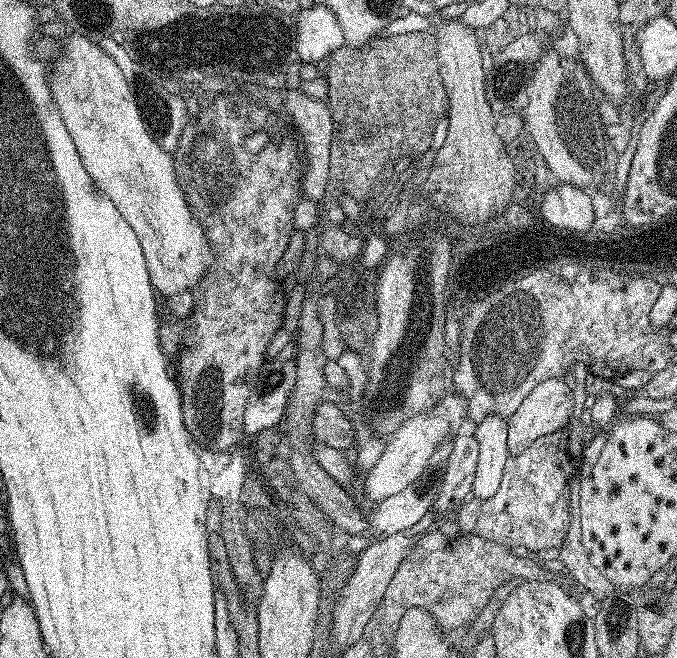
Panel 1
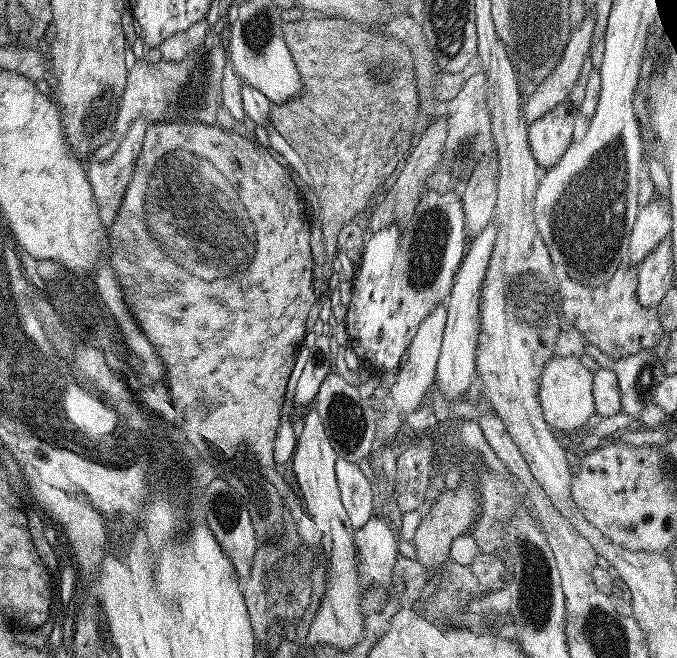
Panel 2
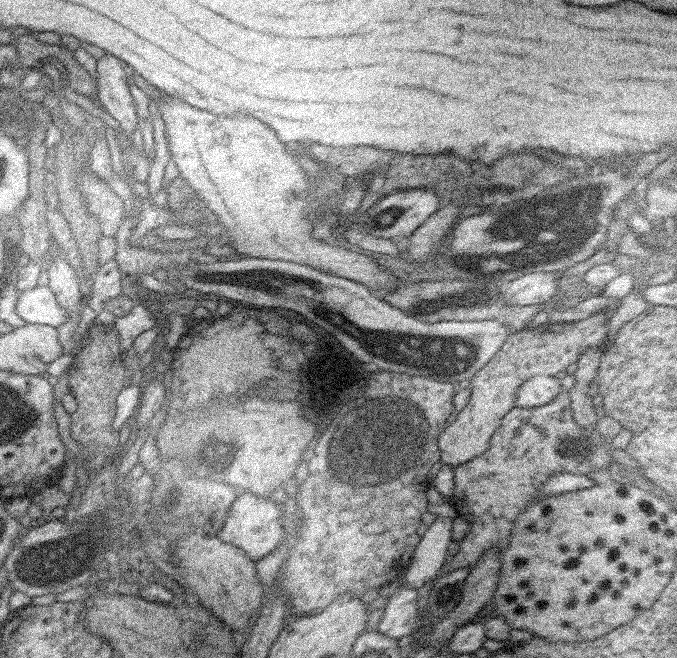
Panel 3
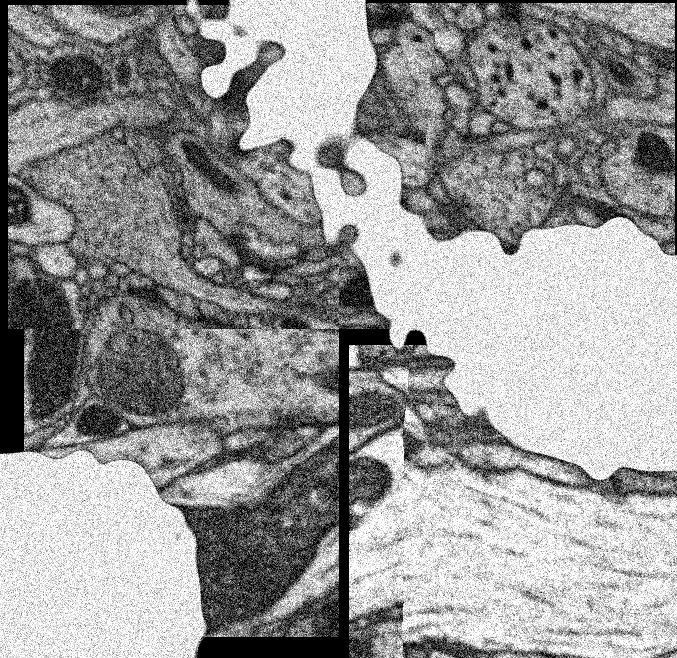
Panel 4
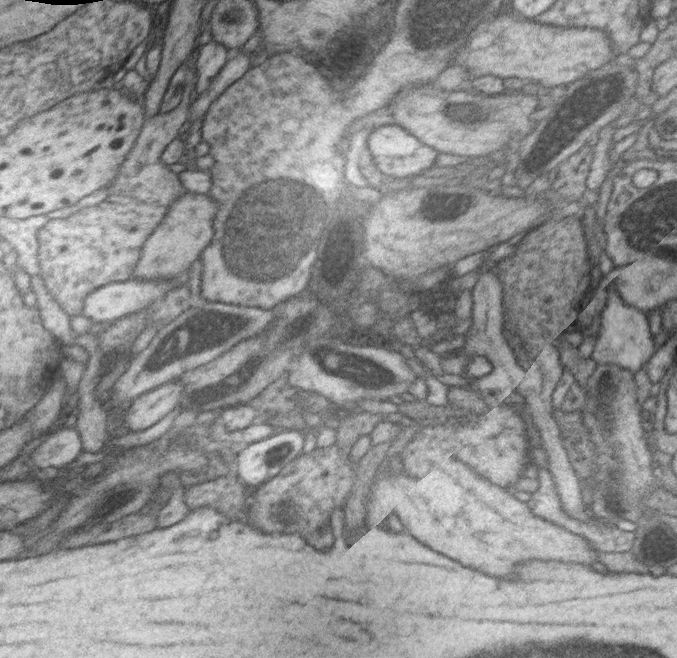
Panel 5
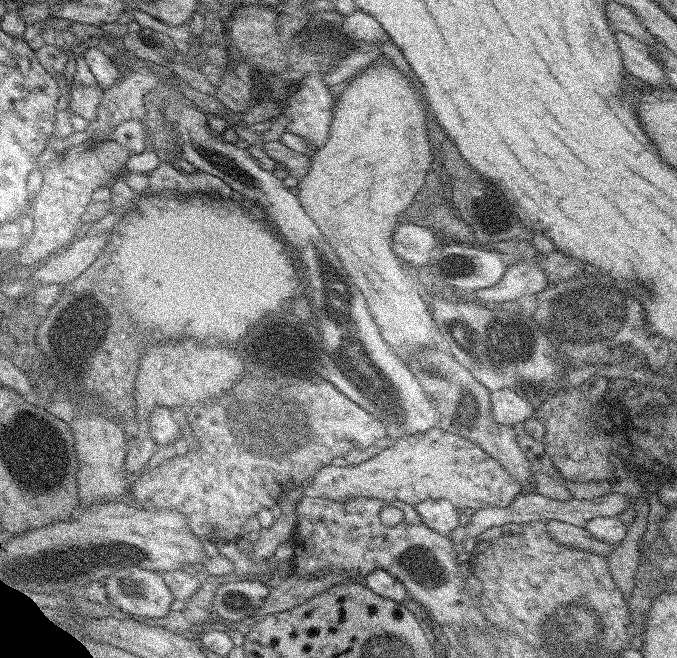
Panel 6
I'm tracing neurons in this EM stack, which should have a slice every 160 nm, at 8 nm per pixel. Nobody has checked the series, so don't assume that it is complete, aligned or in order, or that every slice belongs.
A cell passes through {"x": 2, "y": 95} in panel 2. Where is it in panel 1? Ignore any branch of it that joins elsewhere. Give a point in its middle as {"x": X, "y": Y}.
{"x": 95, "y": 103}

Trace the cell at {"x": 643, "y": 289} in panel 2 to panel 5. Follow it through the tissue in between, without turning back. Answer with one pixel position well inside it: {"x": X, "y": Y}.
{"x": 233, "y": 20}

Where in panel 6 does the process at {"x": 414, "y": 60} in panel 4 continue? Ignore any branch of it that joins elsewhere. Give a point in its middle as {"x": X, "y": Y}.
{"x": 433, "y": 464}

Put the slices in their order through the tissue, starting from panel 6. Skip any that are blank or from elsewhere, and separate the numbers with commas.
6, 3, 5, 1, 4, 2

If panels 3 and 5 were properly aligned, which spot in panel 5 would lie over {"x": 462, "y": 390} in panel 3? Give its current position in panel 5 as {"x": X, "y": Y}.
{"x": 186, "y": 293}

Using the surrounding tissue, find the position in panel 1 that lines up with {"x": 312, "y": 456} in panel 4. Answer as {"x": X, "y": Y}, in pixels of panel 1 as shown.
{"x": 143, "y": 375}

